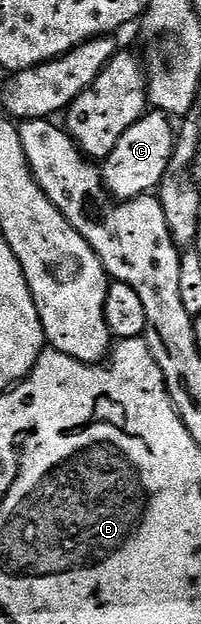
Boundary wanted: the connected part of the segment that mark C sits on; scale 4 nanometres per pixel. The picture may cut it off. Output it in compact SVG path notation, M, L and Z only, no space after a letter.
M159 109L145 112L145 115L135 122L118 139L114 149L103 162L101 175L104 186L109 194L117 200L136 199L140 195L153 192L158 186L173 156L173 145L176 141L176 129L173 120Z

